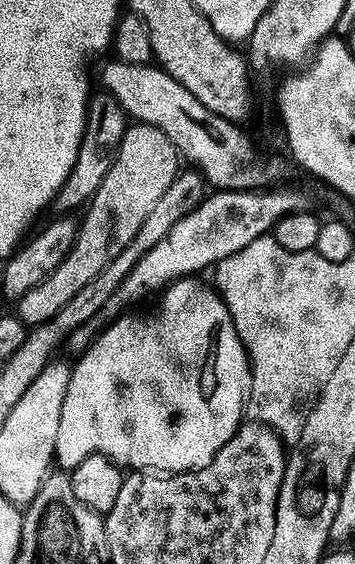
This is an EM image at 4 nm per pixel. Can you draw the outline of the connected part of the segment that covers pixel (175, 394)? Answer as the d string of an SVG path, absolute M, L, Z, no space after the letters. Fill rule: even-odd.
M182 278L173 281L168 288L160 293L161 301L154 312L145 312L142 316L122 314L112 324L107 325L97 337L90 342L88 348L80 353L72 365L70 384L67 386L66 397L62 402L62 417L59 420L58 437L55 438L54 457L62 469L71 470L79 466L88 456L105 456L118 466L129 470L156 470L161 474L176 474L198 468L206 468L215 458L215 454L232 438L243 423L246 397L249 394L250 367L249 355L241 344L239 334L233 325L227 306L221 301L220 295L212 287L204 288L197 278Z

